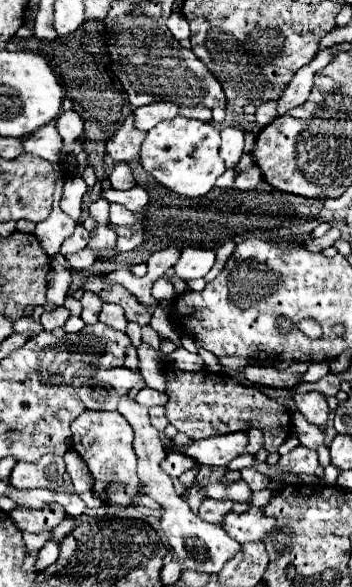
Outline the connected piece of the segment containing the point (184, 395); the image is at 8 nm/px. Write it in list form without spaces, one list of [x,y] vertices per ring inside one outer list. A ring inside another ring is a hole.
[[[165,369],[165,385],[167,385],[167,395],[169,395],[169,403],[165,405],[165,413],[171,425],[177,427],[177,431],[189,435],[191,439],[207,439],[213,435],[225,435],[225,433],[233,433],[233,431],[247,431],[251,425],[257,425],[263,433],[265,433],[265,449],[267,451],[277,451],[279,445],[285,441],[285,433],[289,431],[291,425],[291,415],[287,411],[281,411],[277,401],[269,399],[265,393],[261,393],[257,387],[253,385],[243,385],[239,383],[235,377],[227,377],[227,375],[215,375],[209,371],[197,371],[197,373],[189,373],[189,371],[179,371],[179,369]]]

